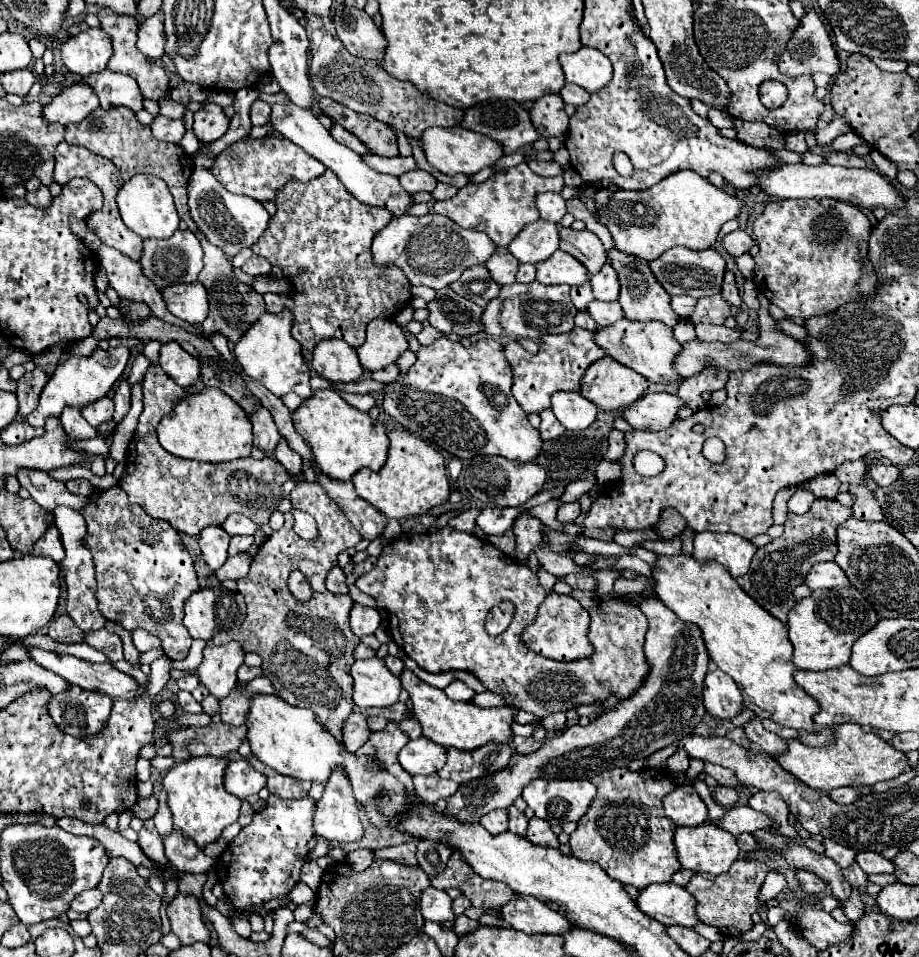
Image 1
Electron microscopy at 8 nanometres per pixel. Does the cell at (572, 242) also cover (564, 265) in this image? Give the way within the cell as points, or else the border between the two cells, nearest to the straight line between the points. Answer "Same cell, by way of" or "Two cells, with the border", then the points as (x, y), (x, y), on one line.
Two cells, with the border (559, 249), (579, 260), (586, 267), (591, 277)

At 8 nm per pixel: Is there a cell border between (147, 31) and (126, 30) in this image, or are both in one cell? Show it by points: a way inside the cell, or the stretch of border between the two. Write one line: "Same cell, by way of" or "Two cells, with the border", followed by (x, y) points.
Two cells, with the border (137, 19), (138, 31), (136, 46), (138, 47), (138, 50), (146, 58), (148, 58), (148, 60), (160, 60)

